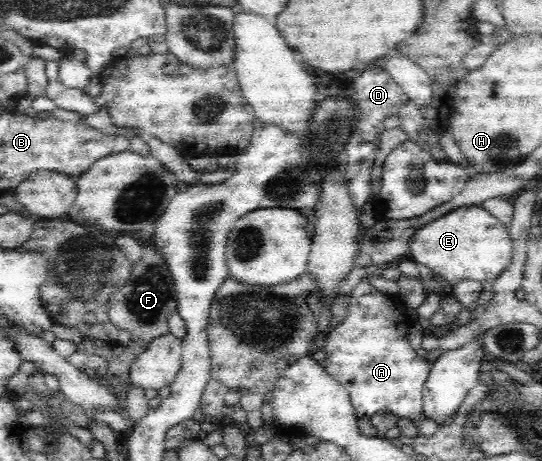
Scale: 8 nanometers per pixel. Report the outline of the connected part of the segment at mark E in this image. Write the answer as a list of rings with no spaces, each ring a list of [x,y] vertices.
[[[482,206],[458,207],[426,227],[420,227],[410,243],[407,257],[439,273],[450,285],[466,279],[492,283],[500,275],[506,276],[513,265],[514,242],[509,227]]]

